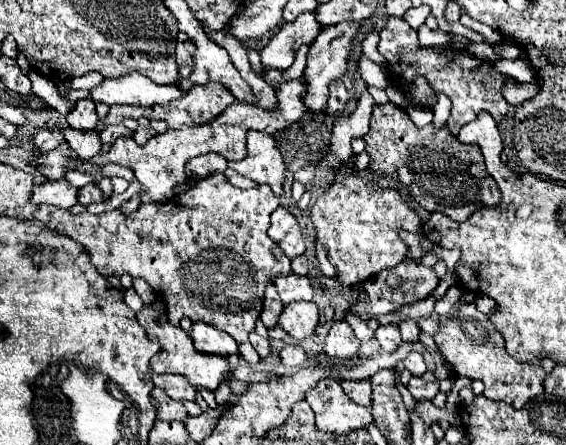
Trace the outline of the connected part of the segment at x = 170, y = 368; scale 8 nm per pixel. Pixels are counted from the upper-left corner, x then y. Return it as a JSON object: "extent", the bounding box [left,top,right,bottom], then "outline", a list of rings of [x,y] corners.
{"extent":[138,305,230,391],"outline":[[[146,305],[138,315],[138,323],[146,329],[146,333],[150,335],[152,341],[158,341],[162,345],[162,351],[158,355],[152,357],[152,371],[154,373],[172,373],[172,375],[182,375],[188,379],[188,383],[192,383],[198,389],[206,389],[206,391],[216,391],[222,383],[230,381],[230,363],[228,357],[224,355],[202,355],[194,349],[192,339],[188,337],[188,333],[184,333],[180,327],[170,325],[170,321],[166,319],[164,311],[156,311],[154,307]]]}

